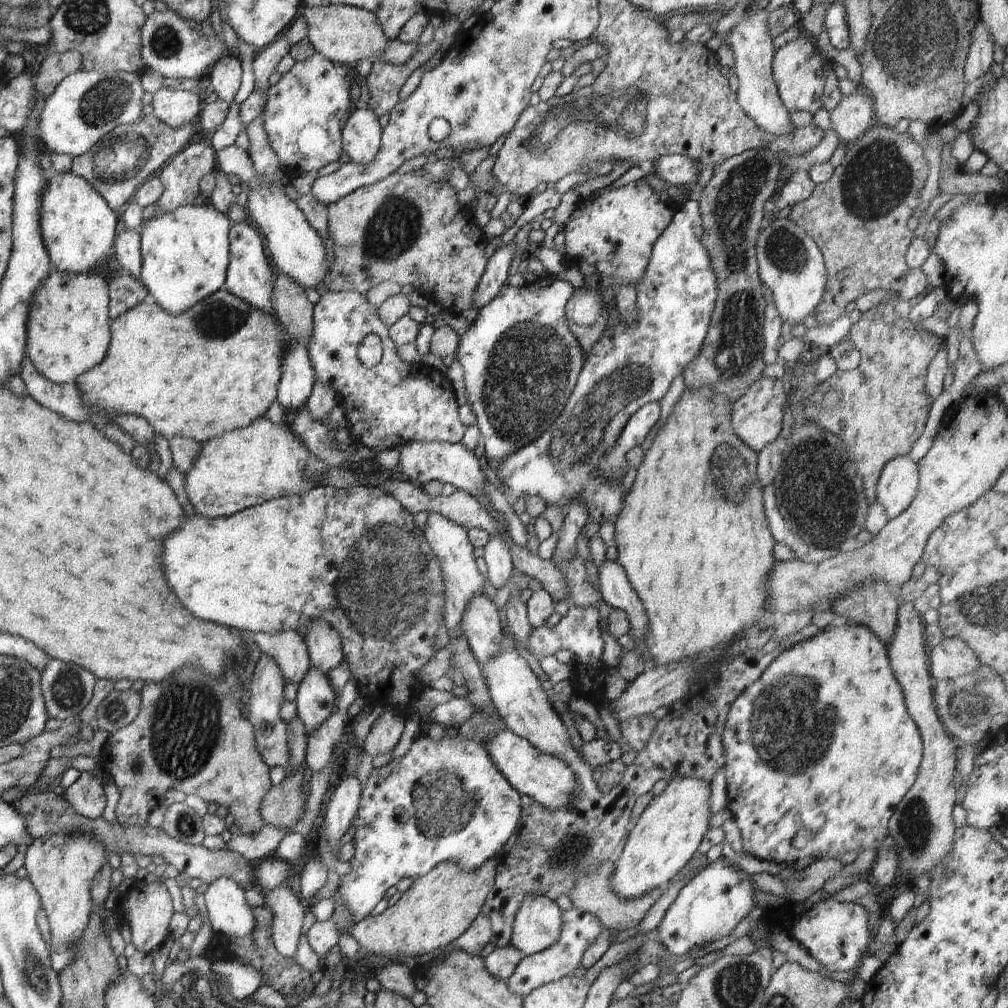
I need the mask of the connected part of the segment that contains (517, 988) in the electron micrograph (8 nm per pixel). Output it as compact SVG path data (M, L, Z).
M577 907L568 912L564 911L562 920L564 920L564 924L562 924L562 934L560 934L558 942L540 953L522 958L514 970L514 974L506 980L506 986L512 994L526 998L532 990L573 974L574 970L579 967L584 952L600 936L600 930L603 928L596 916L579 910Z

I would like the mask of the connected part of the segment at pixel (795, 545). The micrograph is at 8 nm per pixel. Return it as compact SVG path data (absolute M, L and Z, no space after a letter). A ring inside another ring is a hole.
M773 483L763 488L762 493L764 514L768 520L770 533L774 540L777 543L789 546L799 559L806 557L809 552L809 547L805 545L805 542L802 542L800 535L793 533L793 531L787 527L783 516L778 512L778 508L776 508L776 497Z

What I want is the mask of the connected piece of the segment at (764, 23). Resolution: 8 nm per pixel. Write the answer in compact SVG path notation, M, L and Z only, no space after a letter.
M760 10L754 16L748 16L732 26L726 38L718 38L714 35L708 40L707 48L718 51L724 44L734 52L735 73L740 80L740 88L737 92L738 105L742 108L744 114L752 118L752 121L758 128L762 128L768 134L774 136L788 136L792 134L796 127L792 122L790 112L786 110L782 100L779 98L776 82L774 82L774 70L772 64L774 60L773 39L768 34L768 16L769 12Z

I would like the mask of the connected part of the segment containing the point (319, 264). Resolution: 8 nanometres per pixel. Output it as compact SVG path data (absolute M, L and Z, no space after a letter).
M235 144L215 153L215 162L218 170L226 176L239 178L240 184L247 190L245 212L256 222L260 234L266 238L266 246L276 269L302 288L316 288L321 284L324 275L329 272L329 269L326 269L326 248L318 233L307 223L295 201L284 192L284 188L292 182L289 174L284 174L279 181L263 183L250 155Z

